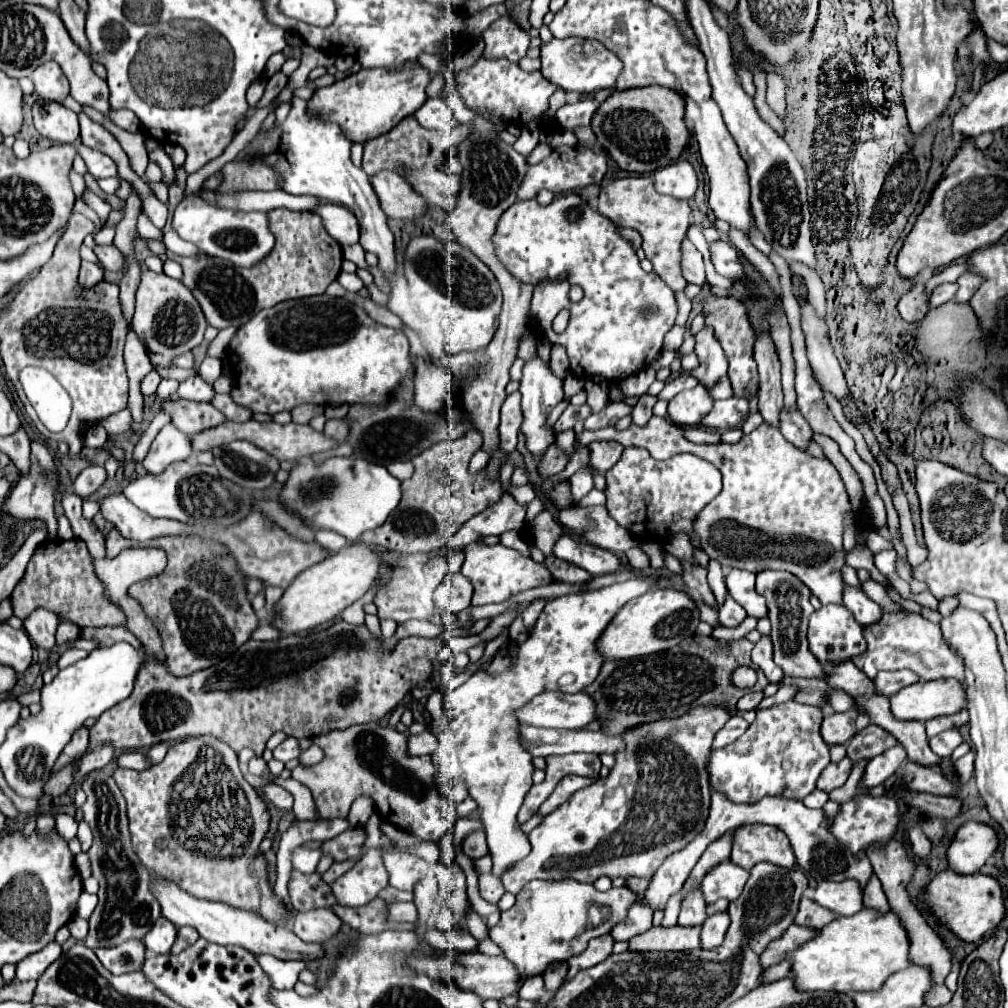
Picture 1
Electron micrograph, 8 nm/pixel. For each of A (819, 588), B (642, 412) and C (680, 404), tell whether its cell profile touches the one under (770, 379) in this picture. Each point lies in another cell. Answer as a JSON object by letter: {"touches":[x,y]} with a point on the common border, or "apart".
{"A":{"touches":[770,424]},"B":"apart","C":"apart"}

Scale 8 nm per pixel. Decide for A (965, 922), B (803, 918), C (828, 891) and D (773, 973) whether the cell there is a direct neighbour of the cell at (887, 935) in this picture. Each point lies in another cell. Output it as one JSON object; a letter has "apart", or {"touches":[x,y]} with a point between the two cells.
{"A":"apart","B":{"touches":[827,923]},"C":{"touches":[852,914]},"D":{"touches":[789,966]}}

